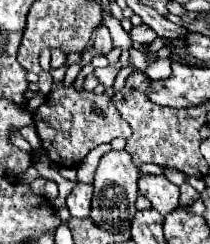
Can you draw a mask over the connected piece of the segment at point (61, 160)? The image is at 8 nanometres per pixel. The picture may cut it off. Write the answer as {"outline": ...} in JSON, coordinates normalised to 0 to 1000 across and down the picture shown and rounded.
{"outline":[[[305,332],[257,340],[219,414],[152,463],[162,488],[162,520],[181,537],[181,561],[200,578],[200,611],[219,619],[219,635],[238,643],[238,660],[257,660],[267,676],[314,676],[314,684],[371,684],[390,668],[390,652],[467,594],[486,586],[524,586],[552,561],[610,570],[629,553],[619,512],[571,480],[562,447],[533,439],[533,398],[505,381],[457,381],[457,373],[362,373],[352,348],[305,348]]]}

